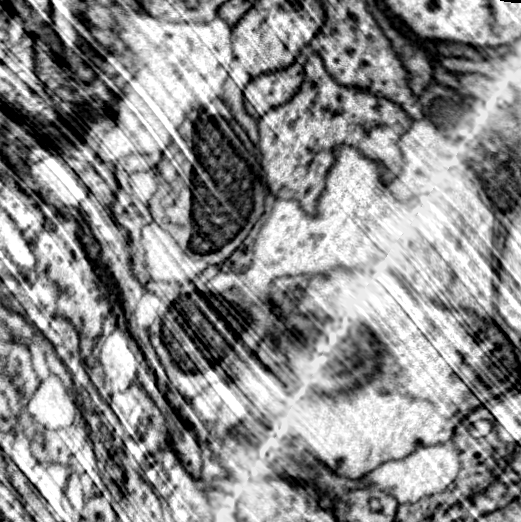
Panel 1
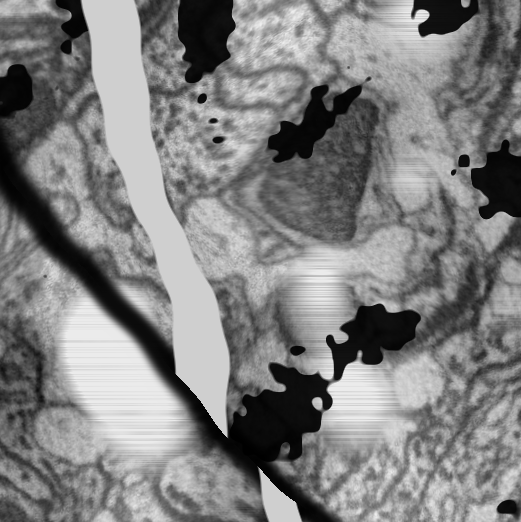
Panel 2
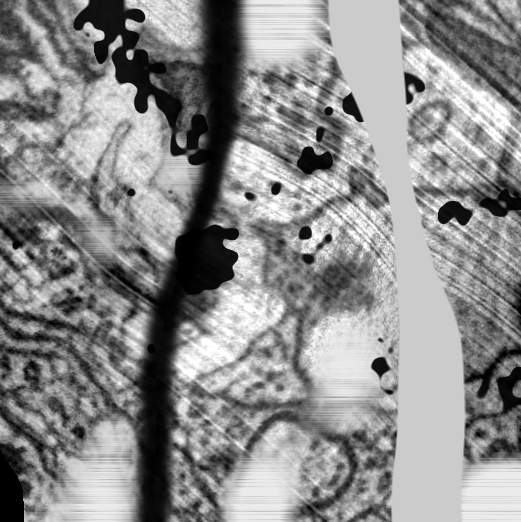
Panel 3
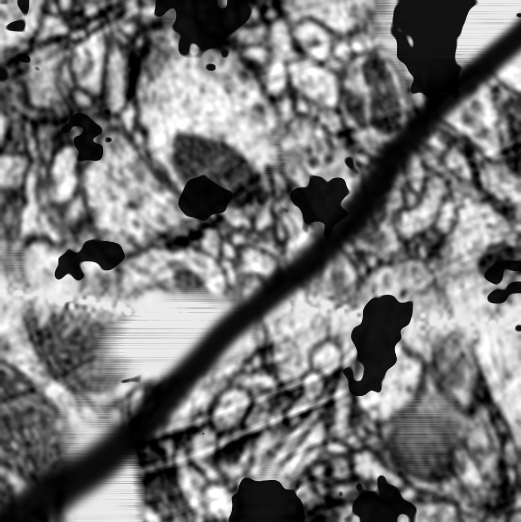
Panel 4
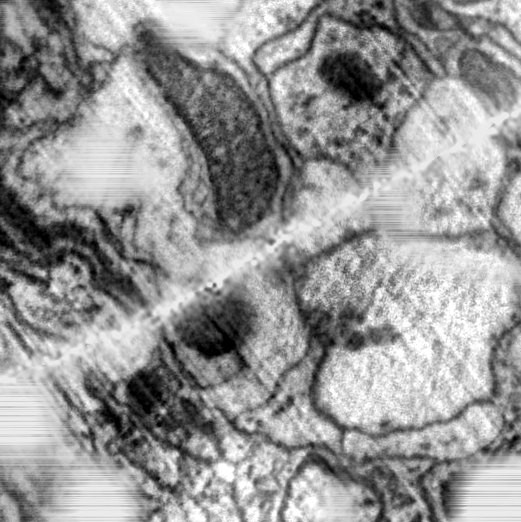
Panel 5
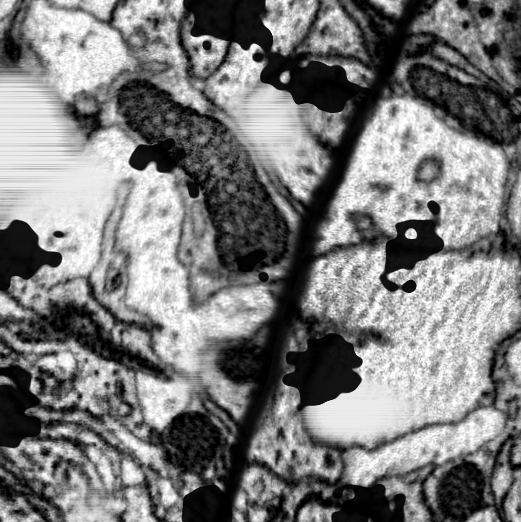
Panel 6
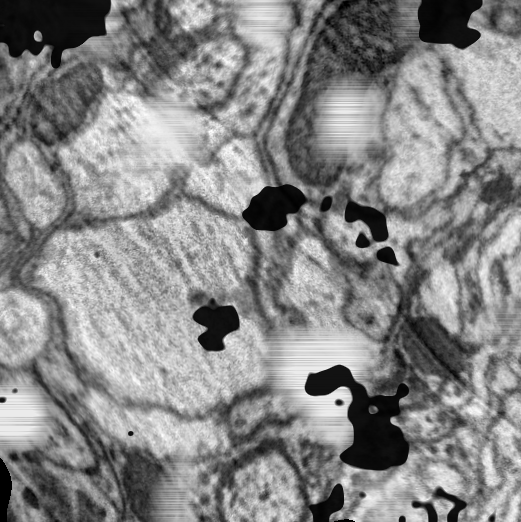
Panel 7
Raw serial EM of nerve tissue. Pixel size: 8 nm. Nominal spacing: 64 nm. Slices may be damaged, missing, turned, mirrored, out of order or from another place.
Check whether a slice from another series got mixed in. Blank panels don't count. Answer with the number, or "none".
4

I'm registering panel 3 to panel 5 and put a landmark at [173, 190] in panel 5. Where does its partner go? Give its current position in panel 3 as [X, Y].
[152, 183]

